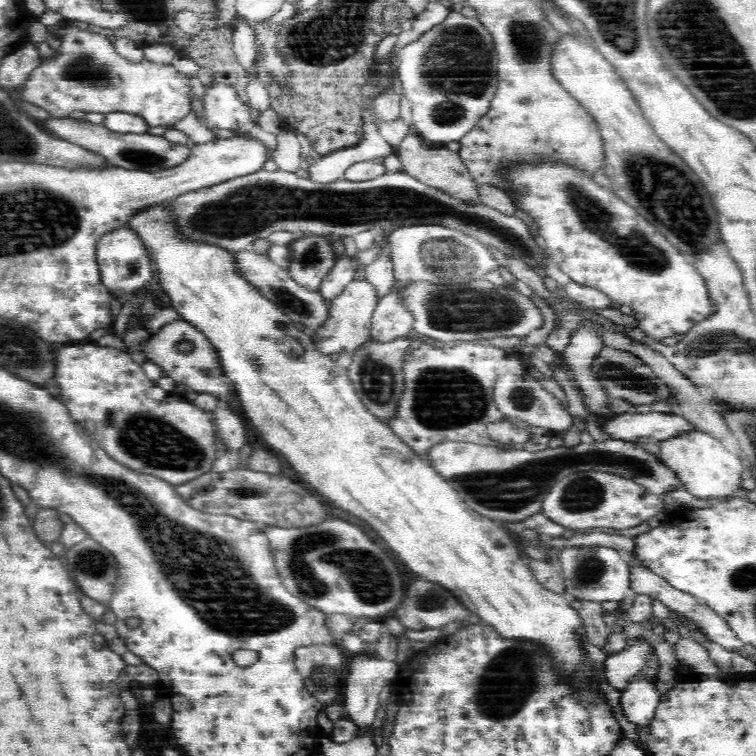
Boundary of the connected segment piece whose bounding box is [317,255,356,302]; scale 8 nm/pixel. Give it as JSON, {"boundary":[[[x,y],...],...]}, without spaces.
{"boundary":[[[345,255],[338,257],[335,265],[330,269],[328,275],[320,284],[317,294],[325,301],[330,302],[336,296],[339,296],[343,289],[355,280],[355,258]]]}

